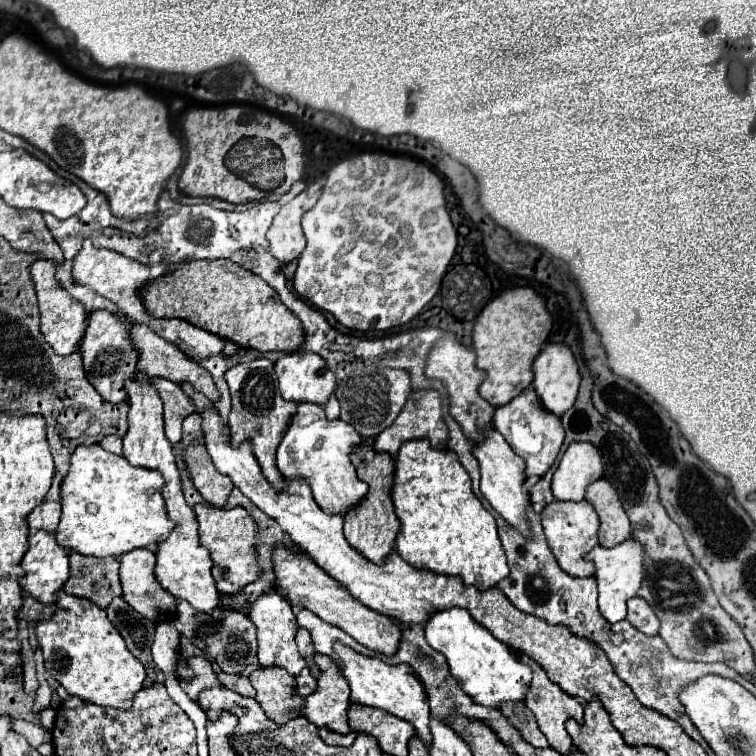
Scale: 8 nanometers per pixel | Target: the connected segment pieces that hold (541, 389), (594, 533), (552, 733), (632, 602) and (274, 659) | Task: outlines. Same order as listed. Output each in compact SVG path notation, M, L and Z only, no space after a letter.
M548 344L536 356L532 372L532 388L548 412L562 416L568 408L572 408L578 396L580 372L574 354L566 344Z
M552 502L542 510L542 526L548 546L558 560L558 566L570 576L592 576L594 564L588 560L590 550L598 544L598 514L586 502Z
M520 656L520 660L522 660L524 664L528 664L528 666L532 668L532 674L534 674L524 704L534 712L536 722L538 722L542 734L546 736L548 744L550 744L556 752L560 752L560 754L570 754L574 748L572 748L572 738L568 736L564 724L566 724L566 720L570 720L570 718L574 718L578 724L584 724L584 706L582 706L580 702L576 702L576 698L564 694L554 682L550 682L548 676L546 676L546 672L542 670L542 666L536 664L536 662L532 662L532 658Z
M638 596L628 600L626 620L628 620L634 628L638 628L640 632L644 632L644 634L652 634L652 636L658 634L660 622L658 622L654 610L648 606L646 600L642 600L642 598L638 598Z
M276 592L262 594L252 604L250 620L258 628L258 662L260 662L260 666L278 666L278 668L288 670L292 676L298 676L300 670L306 666L306 660L298 654L298 648L294 642L298 622L296 622L296 616L292 612L292 606Z

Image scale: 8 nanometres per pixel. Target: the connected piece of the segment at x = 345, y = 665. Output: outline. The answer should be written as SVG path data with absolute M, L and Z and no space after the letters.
M336 642L334 648L336 648L338 656L340 656L342 674L344 674L344 678L350 684L352 702L374 706L374 708L386 710L386 712L402 718L402 720L408 720L416 728L418 738L428 748L432 744L432 734L430 734L430 728L428 728L428 722L430 722L430 706L426 702L424 686L420 686L420 680L416 678L416 674L412 674L412 668L406 666L406 664L390 666L390 664L378 660L378 658L362 656L362 654L346 648L340 642Z

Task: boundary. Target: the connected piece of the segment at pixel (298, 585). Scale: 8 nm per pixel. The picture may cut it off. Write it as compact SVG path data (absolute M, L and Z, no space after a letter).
M278 546L274 552L274 572L276 572L276 588L282 594L288 594L290 604L298 604L298 602L304 604L310 612L320 616L324 622L330 622L330 624L342 628L356 642L360 642L362 646L366 646L374 652L380 652L386 656L396 654L400 640L402 640L402 630L400 630L398 622L384 614L370 610L356 598L348 596L348 590L342 584L338 584L336 580L332 580L318 564L314 564L314 560L310 556L290 552L286 546Z

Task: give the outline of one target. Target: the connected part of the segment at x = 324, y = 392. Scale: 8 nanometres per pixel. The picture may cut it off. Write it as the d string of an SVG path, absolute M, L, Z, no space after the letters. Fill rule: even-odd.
M292 352L276 362L276 376L284 400L324 406L336 388L336 378L326 362L312 352Z

